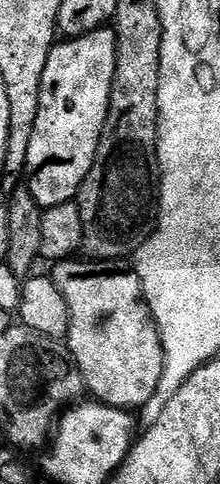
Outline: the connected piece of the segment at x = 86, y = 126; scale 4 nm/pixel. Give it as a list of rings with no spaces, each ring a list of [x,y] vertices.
[[[111,26],[99,27],[97,31],[91,31],[77,39],[57,42],[49,53],[45,72],[42,73],[38,119],[34,124],[34,133],[30,136],[23,174],[29,193],[42,209],[71,203],[79,196],[80,186],[86,181],[96,160],[100,138],[108,120],[110,89],[114,85],[117,61],[116,32]]]

